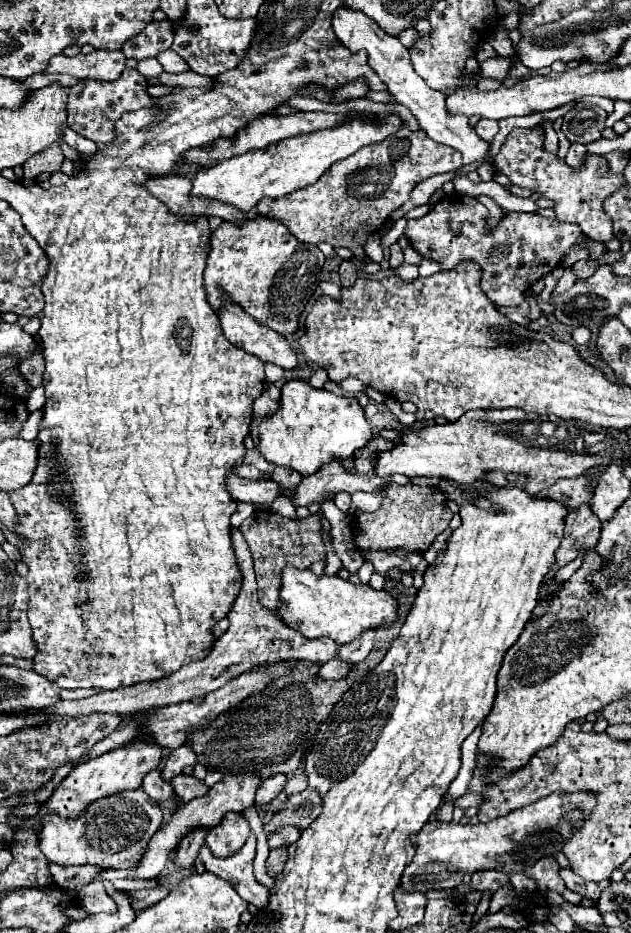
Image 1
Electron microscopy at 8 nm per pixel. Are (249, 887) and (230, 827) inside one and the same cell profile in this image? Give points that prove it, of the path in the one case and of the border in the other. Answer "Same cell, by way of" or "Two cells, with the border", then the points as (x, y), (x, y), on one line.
Two cells, with the border (204, 843), (209, 847), (213, 856), (228, 858), (229, 856), (234, 856), (245, 845), (246, 839), (249, 839), (250, 833), (252, 833)

